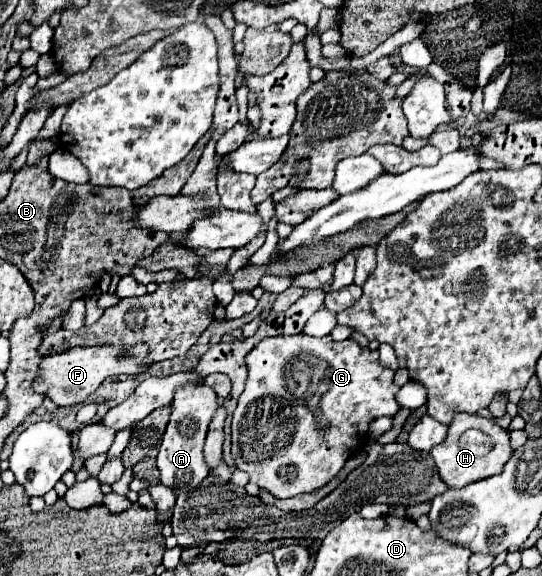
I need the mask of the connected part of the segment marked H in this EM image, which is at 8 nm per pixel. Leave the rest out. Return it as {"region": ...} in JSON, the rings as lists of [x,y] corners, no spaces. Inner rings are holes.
{"region":[[[454,414],[452,422],[448,424],[448,436],[442,444],[430,450],[430,456],[436,462],[436,470],[446,482],[448,488],[462,488],[470,482],[494,476],[502,470],[506,460],[512,456],[512,448],[508,442],[508,432],[496,426],[494,422],[480,418],[478,414]]]}

